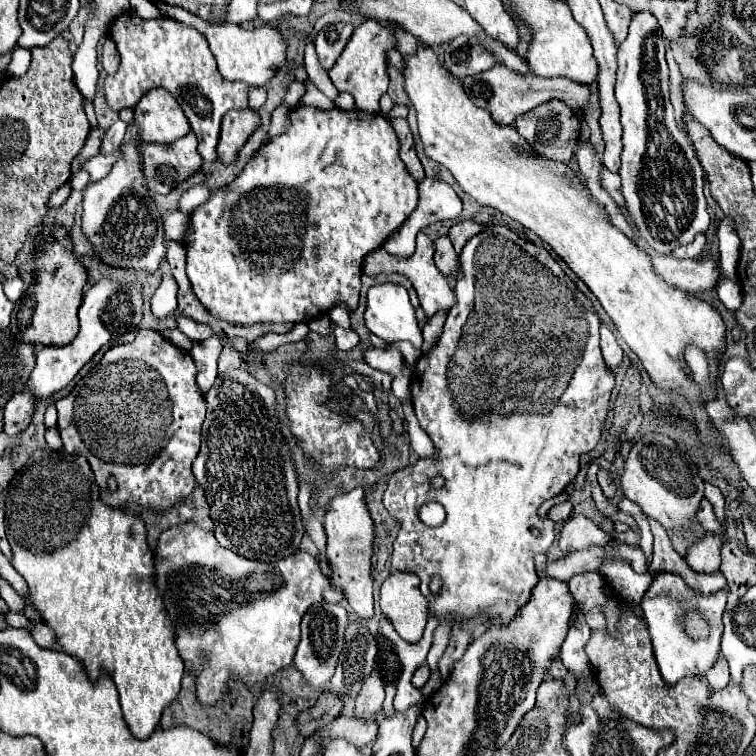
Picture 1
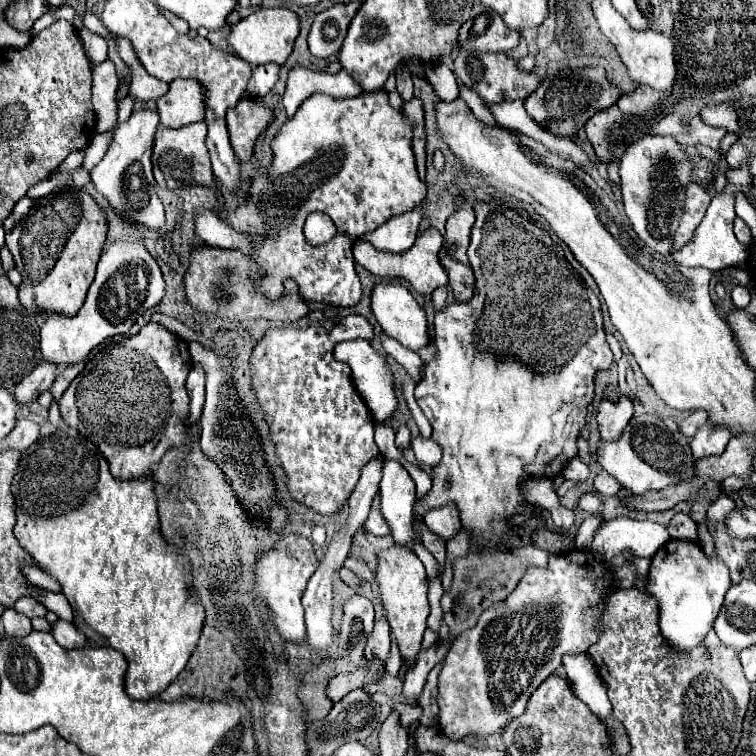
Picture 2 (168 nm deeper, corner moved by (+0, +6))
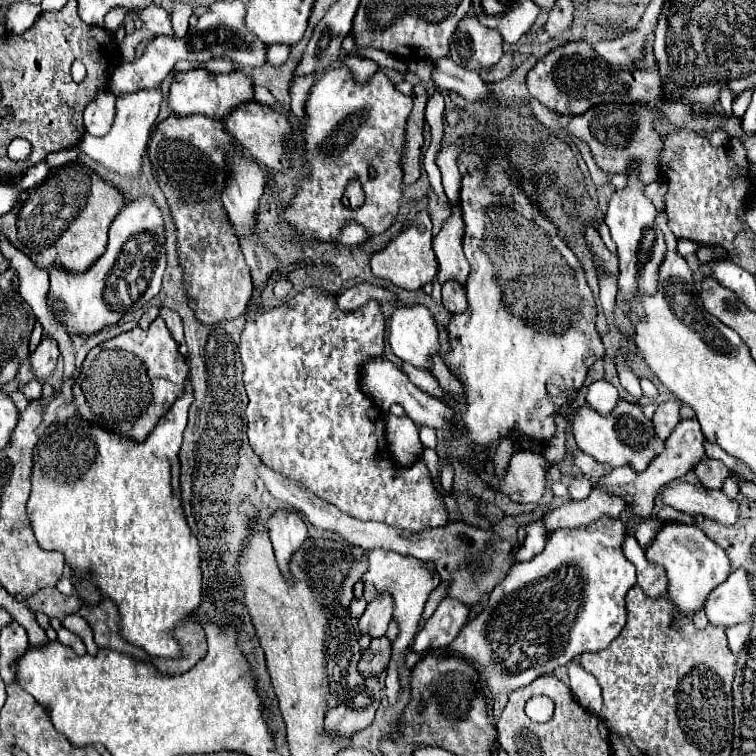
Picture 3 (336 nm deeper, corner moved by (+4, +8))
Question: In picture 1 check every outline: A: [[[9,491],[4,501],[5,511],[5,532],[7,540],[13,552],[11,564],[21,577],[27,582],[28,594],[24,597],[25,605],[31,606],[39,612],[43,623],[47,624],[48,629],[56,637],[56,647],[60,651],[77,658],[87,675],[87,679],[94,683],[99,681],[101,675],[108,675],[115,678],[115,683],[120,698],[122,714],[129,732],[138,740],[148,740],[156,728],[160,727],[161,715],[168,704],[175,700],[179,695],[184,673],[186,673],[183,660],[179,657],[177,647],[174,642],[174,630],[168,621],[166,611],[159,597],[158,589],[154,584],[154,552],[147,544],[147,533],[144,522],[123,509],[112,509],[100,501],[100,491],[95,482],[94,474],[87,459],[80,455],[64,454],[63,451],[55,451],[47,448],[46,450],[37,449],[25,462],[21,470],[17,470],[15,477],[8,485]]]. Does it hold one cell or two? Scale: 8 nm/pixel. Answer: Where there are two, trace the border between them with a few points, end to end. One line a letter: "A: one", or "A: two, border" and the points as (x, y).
A: one

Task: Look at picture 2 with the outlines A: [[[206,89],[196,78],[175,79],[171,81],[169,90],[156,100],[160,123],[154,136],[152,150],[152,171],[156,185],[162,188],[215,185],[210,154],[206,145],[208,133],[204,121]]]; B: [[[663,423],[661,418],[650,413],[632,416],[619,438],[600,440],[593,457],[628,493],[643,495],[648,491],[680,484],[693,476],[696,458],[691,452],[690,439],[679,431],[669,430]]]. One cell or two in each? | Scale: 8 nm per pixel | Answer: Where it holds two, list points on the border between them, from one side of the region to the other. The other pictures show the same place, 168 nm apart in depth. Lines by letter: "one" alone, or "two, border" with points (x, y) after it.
A: two, border (203, 121), (195, 121), (179, 127), (168, 127), (159, 123)
B: one

